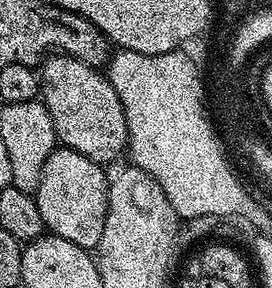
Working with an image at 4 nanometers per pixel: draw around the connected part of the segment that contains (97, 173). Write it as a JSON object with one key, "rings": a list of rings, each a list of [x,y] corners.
{"rings":[[[57,146],[50,154],[50,158],[46,158],[46,166],[42,166],[42,178],[38,182],[38,190],[34,195],[38,214],[42,214],[42,222],[51,235],[66,238],[66,242],[74,242],[74,246],[82,246],[89,250],[98,248],[102,228],[106,223],[110,181],[108,176],[104,177],[104,172],[105,169],[95,164],[90,158],[63,146]]]}

